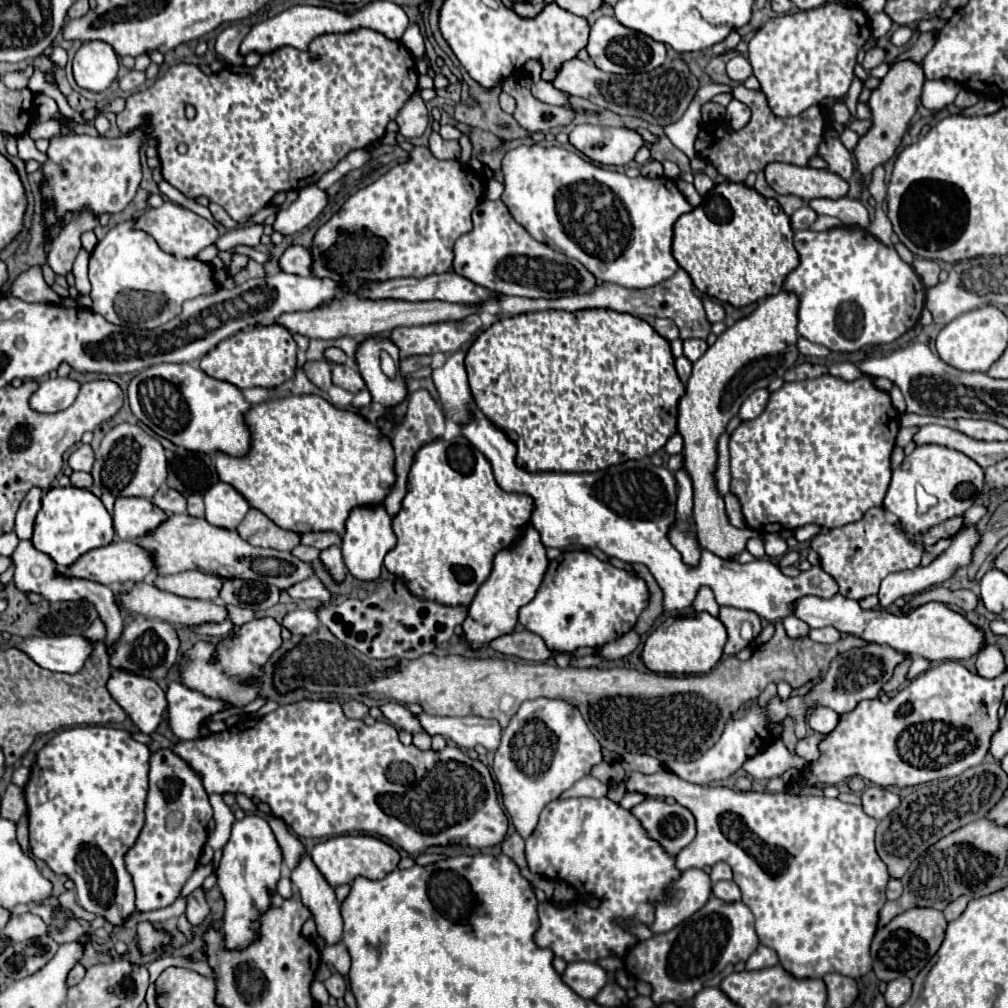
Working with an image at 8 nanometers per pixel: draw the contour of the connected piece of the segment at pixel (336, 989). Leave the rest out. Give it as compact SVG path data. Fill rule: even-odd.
M339 973L331 975L331 977L325 981L325 987L327 987L329 995L335 997L335 999L343 997L343 993L345 993L345 981L343 981L343 977L341 977Z

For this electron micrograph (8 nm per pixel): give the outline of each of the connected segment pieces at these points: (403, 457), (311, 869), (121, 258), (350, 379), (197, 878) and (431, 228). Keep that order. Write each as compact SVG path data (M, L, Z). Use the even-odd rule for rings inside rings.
M425 389L413 391L413 393L409 395L409 401L407 401L407 413L403 415L403 419L401 419L401 423L399 423L395 435L393 435L393 451L395 451L393 471L395 471L397 481L393 483L393 489L391 489L389 497L385 497L385 507L387 507L387 511L389 511L391 517L397 515L397 511L401 509L401 501L403 501L403 497L405 497L405 493L407 493L407 491L405 491L405 489L407 489L407 475L409 475L409 467L411 467L411 463L413 463L415 451L417 451L421 445L425 445L425 443L429 443L429 441L441 437L443 431L445 431L445 415L443 415L441 407L437 405L437 401L431 397L431 393L425 391Z
M305 853L299 861L299 865L291 871L291 881L299 889L303 903L315 915L319 935L329 945L341 941L343 919L339 913L339 903L337 903L335 891L325 881L321 871L315 867L309 853Z
M133 221L115 225L89 257L91 309L107 321L129 329L155 329L181 313L181 305L217 289L211 267L197 259L175 259L159 249L145 231L131 229Z
M335 365L333 367L333 383L349 393L359 393L365 389L365 381L361 379L359 371L349 365Z
M207 865L207 867L199 867L191 877L189 877L189 881L183 885L183 889L181 889L181 895L179 897L187 897L193 889L197 889L203 881L205 881L205 877L211 873L211 865Z
M415 147L415 149L411 151L411 157L409 157L407 163L389 169L389 171L387 171L383 177L379 177L373 185L369 185L369 187L357 191L355 195L351 195L351 197L345 201L343 209L339 209L339 211L317 231L317 235L315 235L315 239L313 239L313 245L311 245L311 251L313 251L313 273L315 273L317 277L331 277L331 279L335 279L335 281L343 281L349 289L357 289L363 281L387 281L387 279L395 279L395 277L417 277L417 279L421 279L421 277L427 277L427 275L431 275L431 273L445 273L445 271L449 271L451 265L453 265L453 245L455 245L457 237L469 233L471 227L473 227L473 223L471 223L471 211L473 211L473 207L477 207L481 195L483 195L483 181L481 181L479 177L475 177L473 173L469 173L469 171L461 171L459 161L441 161L441 159L435 159L427 147Z

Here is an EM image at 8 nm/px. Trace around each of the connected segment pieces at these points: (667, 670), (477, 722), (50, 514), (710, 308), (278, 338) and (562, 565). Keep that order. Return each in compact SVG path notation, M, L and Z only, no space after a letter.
M709 613L667 617L655 631L649 633L643 645L641 661L653 673L665 673L665 675L707 673L721 659L725 641L727 641L727 633L725 633L723 623Z
M419 715L423 729L429 735L443 735L463 749L483 745L495 751L501 743L501 725L485 717L431 717Z
M53 487L43 495L41 509L35 517L33 545L41 553L47 553L57 565L73 565L87 551L109 545L113 541L113 535L115 531L109 511L103 507L101 499L95 497L89 489Z
M705 297L703 299L703 305L705 305L705 311L707 311L707 319L711 323L717 323L717 321L723 321L725 319L725 309L711 297Z
M255 325L221 341L201 359L201 369L213 377L227 381L239 389L247 387L279 387L289 381L297 367L297 343L283 325Z
M565 551L549 563L535 599L519 609L519 623L537 633L549 651L571 653L579 647L603 647L631 631L647 601L649 589L641 577L603 563L589 551Z

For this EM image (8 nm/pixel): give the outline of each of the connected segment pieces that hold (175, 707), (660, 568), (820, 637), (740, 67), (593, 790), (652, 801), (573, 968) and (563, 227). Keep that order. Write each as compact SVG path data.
M183 683L169 685L167 701L169 701L169 725L173 733L183 741L199 739L201 721L205 721L213 713L227 711L231 707L229 703L205 697L203 693L193 691Z
M475 417L469 425L461 427L461 433L491 461L495 481L501 489L513 491L513 493L525 493L533 497L535 511L531 515L531 525L541 533L541 541L545 547L569 547L571 545L581 545L581 547L597 547L609 557L615 557L619 561L627 563L641 563L645 565L655 581L659 583L663 591L663 613L671 611L681 611L685 607L691 607L697 591L701 587L709 587L715 593L715 599L719 605L729 605L737 609L747 609L757 613L761 619L767 621L781 621L783 617L791 615L791 603L803 595L819 595L823 599L829 599L837 593L837 583L833 577L829 577L821 567L811 567L809 571L799 573L799 577L785 577L773 563L755 559L753 563L741 565L739 561L727 561L717 555L713 555L707 549L701 549L699 565L691 567L683 563L681 553L671 545L667 533L675 525L675 503L677 503L677 479L673 473L665 467L655 467L649 457L639 459L639 461L625 461L621 465L607 467L603 471L595 473L527 473L525 469L519 469L515 465L515 455L517 447L507 439L507 435L497 429L487 417Z
M821 627L821 629L811 629L809 639L817 641L817 643L835 643L841 639L841 633L833 627Z
M735 55L729 63L727 63L727 75L729 79L743 83L747 77L751 77L751 65L743 55Z
M583 777L577 781L563 797L605 797L607 795L607 785L601 783L595 777Z
M649 797L631 813L641 821L651 839L659 841L669 853L677 855L695 839L695 817L679 803L665 803L663 799Z
M589 961L569 963L563 973L563 981L583 999L593 999L605 987L607 979L607 971L601 965Z
M521 145L507 151L503 159L503 185L505 191L501 201L507 205L513 219L525 227L525 231L539 243L577 259L585 269L589 269L599 283L615 283L629 289L653 287L679 269L671 255L673 243L673 223L679 215L689 213L693 207L677 189L675 181L669 177L649 179L643 175L627 177L625 173L603 169L591 161L585 161L577 153L563 147L543 147L543 145Z

